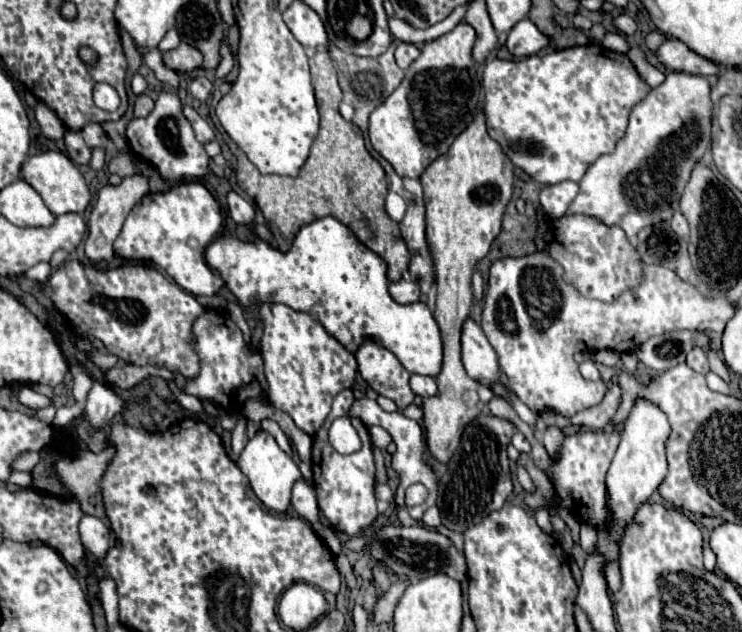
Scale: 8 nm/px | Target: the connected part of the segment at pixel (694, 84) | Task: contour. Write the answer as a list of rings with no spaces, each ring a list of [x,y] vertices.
[[[669,72],[665,76],[665,82],[659,84],[633,106],[629,114],[629,126],[625,130],[625,136],[617,142],[617,148],[613,154],[599,156],[585,172],[585,176],[579,182],[579,194],[569,206],[567,214],[583,214],[593,216],[609,226],[619,226],[625,236],[633,238],[637,232],[645,226],[651,226],[655,222],[671,220],[673,212],[679,210],[681,192],[691,176],[693,164],[697,164],[707,146],[711,144],[711,86],[705,76],[687,74],[687,72]]]

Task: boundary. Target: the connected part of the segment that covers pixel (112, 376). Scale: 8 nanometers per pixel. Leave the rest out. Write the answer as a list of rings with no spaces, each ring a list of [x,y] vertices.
[[[125,364],[123,368],[111,368],[109,372],[105,372],[107,380],[123,390],[127,388],[133,388],[137,384],[141,384],[145,378],[149,376],[161,376],[165,380],[173,380],[173,374],[165,368],[153,368],[153,366],[133,366],[133,364]]]

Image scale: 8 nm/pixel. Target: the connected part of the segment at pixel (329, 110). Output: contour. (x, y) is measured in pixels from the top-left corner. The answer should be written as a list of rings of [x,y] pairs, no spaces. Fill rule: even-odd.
[[[317,48],[317,54],[309,58],[309,64],[311,64],[311,76],[313,76],[321,126],[305,166],[295,178],[275,176],[275,174],[263,176],[241,150],[235,150],[235,156],[239,160],[237,184],[257,202],[267,224],[275,228],[273,229],[275,244],[281,252],[287,252],[291,248],[293,238],[301,226],[313,222],[315,218],[335,216],[337,220],[347,224],[367,248],[371,248],[375,254],[379,254],[387,262],[389,280],[401,280],[403,272],[409,266],[411,256],[409,256],[407,244],[397,242],[399,224],[391,220],[389,214],[385,212],[385,196],[389,192],[385,170],[367,152],[361,130],[339,114],[341,88],[337,84],[335,64],[327,48]]]

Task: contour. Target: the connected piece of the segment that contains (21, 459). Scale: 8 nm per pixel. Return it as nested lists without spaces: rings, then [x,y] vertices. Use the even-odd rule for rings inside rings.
[[[23,452],[21,456],[17,456],[17,460],[13,460],[13,468],[11,470],[33,470],[35,464],[40,462],[40,459],[40,452]]]

